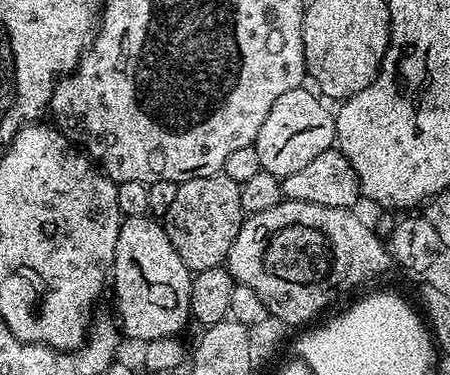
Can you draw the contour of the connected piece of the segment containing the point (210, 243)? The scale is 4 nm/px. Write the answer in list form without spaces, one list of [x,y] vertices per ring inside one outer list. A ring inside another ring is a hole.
[[[222,172],[180,183],[170,210],[163,216],[163,225],[183,264],[196,272],[215,268],[228,259],[231,244],[235,244],[235,236],[239,236],[246,217],[241,207],[239,183]]]

